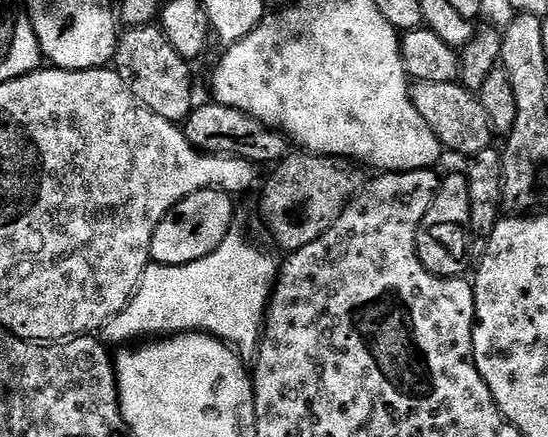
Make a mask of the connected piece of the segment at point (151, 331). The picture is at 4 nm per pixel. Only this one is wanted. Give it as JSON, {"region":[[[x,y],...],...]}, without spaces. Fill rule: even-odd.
{"region":[[[237,230],[230,231],[221,245],[211,254],[207,254],[207,258],[199,258],[195,262],[179,266],[150,263],[129,300],[129,305],[105,323],[104,339],[110,345],[125,346],[142,338],[164,338],[176,336],[178,332],[208,332],[218,340],[224,340],[238,356],[256,357],[265,326],[265,310],[269,307],[269,297],[273,295],[278,271],[278,261],[275,262],[267,253],[260,252],[251,241],[244,240]]]}

